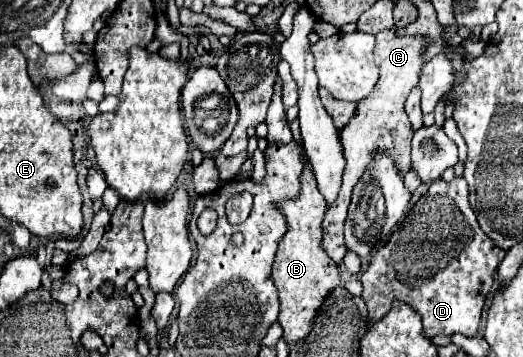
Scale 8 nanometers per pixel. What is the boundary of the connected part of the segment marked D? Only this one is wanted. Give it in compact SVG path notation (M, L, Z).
M454 177L450 183L438 179L400 221L390 241L378 249L370 267L360 275L370 323L376 323L390 309L392 301L400 299L422 315L424 333L430 339L454 333L476 335L486 293L504 257L506 251L494 245L478 225L468 203L466 179Z

